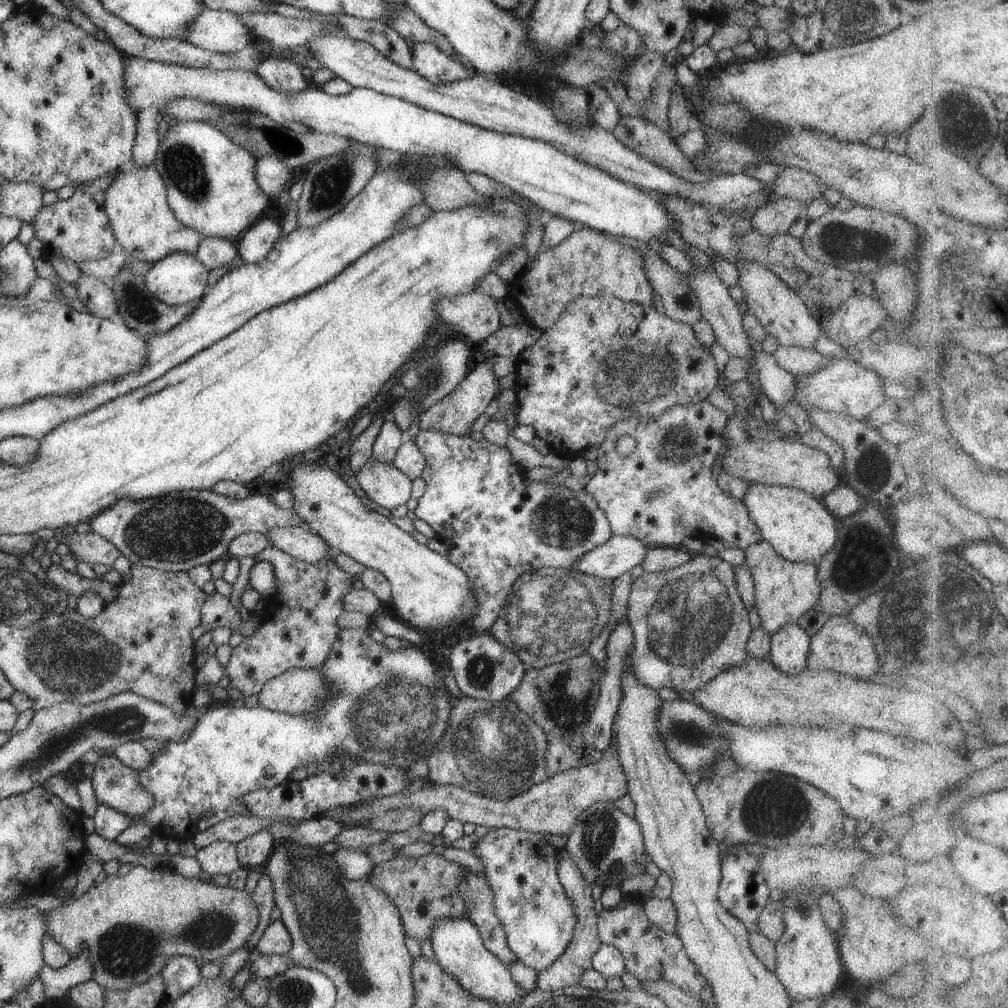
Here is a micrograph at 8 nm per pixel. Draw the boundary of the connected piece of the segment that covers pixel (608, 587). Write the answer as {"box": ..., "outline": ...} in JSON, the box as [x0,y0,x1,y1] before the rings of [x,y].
{"box":[488,568,614,669],"outline":[[[565,568],[530,570],[516,578],[488,633],[506,648],[514,650],[527,668],[528,664],[538,669],[560,664],[585,653],[589,641],[604,632],[612,610],[612,592],[614,582],[611,579],[600,579]]]}

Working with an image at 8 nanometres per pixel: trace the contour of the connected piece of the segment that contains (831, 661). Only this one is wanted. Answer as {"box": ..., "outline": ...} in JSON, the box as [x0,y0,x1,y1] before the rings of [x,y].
{"box":[807,616,878,680],"outline":[[[833,616],[814,636],[811,636],[807,668],[814,672],[832,671],[852,676],[852,678],[868,680],[872,674],[878,672],[878,656],[876,656],[874,640],[849,616]]]}

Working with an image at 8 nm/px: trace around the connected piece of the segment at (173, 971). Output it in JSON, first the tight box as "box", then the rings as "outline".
{"box":[161,956,203,1003],"outline":[[[186,956],[168,958],[161,972],[165,982],[166,999],[173,1003],[174,1000],[196,986],[203,979],[200,969],[194,958]]]}

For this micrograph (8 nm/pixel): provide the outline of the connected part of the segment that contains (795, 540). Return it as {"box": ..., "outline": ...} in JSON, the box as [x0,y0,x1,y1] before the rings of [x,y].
{"box":[742,483,838,563],"outline":[[[750,483],[742,498],[752,522],[760,529],[774,550],[786,560],[798,563],[818,562],[838,538],[838,519],[828,510],[823,499],[814,498],[803,490],[780,485]]]}

